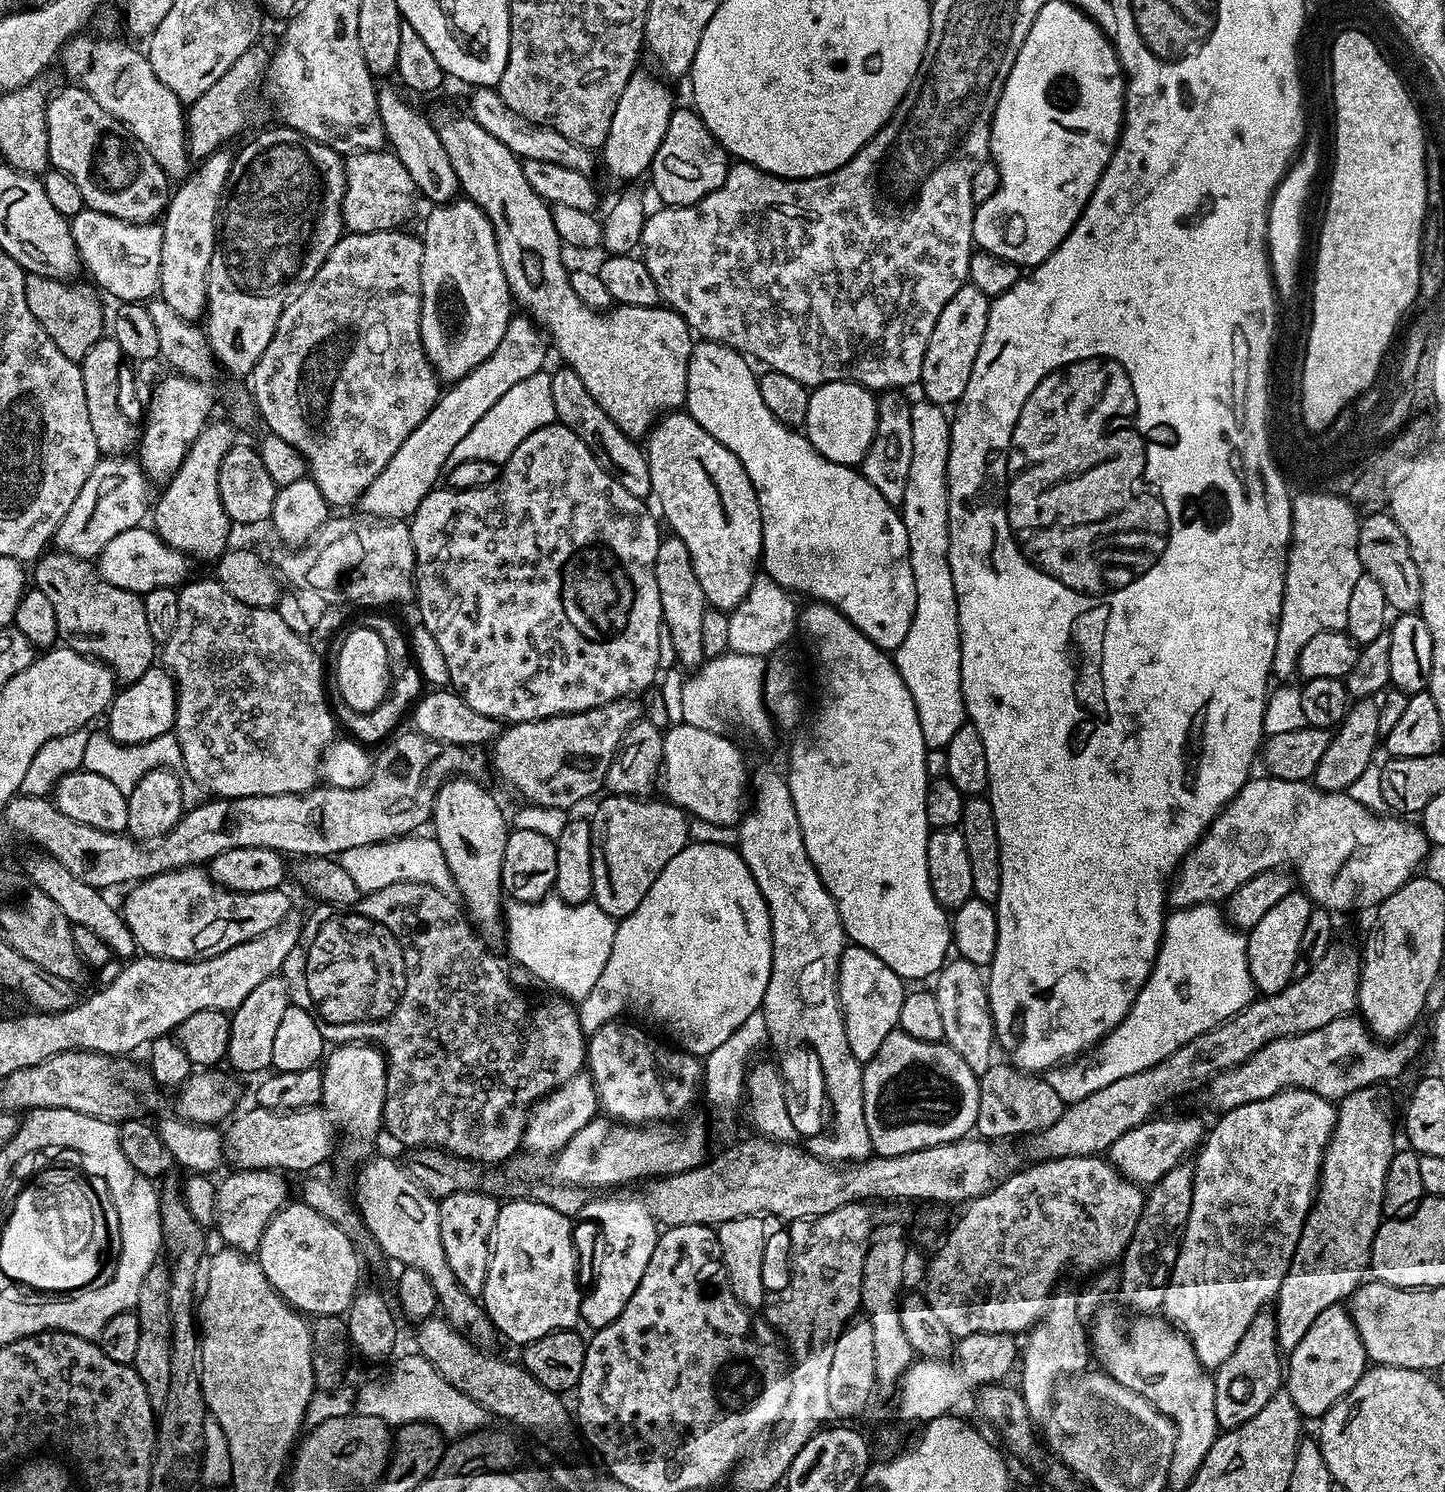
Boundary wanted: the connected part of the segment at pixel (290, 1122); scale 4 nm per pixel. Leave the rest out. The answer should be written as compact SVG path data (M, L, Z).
M252 1106L249 1112L238 1116L227 1125L228 1132L226 1128L226 1152L230 1160L236 1163L237 1169L259 1168L308 1174L319 1169L316 1167L334 1152L334 1124L323 1107L303 1108L297 1112L275 1112L269 1108Z

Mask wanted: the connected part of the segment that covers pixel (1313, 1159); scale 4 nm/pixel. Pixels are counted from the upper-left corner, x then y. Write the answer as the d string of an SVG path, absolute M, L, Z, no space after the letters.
M1288 1088L1285 1092L1279 1092L1270 1098L1262 1098L1262 1102L1250 1102L1246 1106L1238 1106L1234 1110L1223 1113L1217 1119L1220 1121L1213 1128L1211 1125L1210 1131L1205 1135L1194 1160L1194 1196L1190 1202L1190 1218L1186 1222L1186 1230L1180 1243L1178 1258L1174 1262L1174 1270L1170 1274L1167 1286L1164 1287L1162 1309L1168 1323L1179 1328L1188 1337L1205 1369L1215 1370L1222 1362L1226 1362L1226 1358L1234 1354L1234 1346L1242 1342L1242 1334L1246 1334L1246 1330L1254 1322L1258 1313L1265 1311L1275 1301L1278 1290L1282 1286L1282 1278L1294 1258L1294 1250L1298 1246L1302 1226L1306 1222L1308 1211L1312 1209L1312 1201L1316 1198L1324 1151L1336 1125L1336 1110L1337 1105L1333 1101L1322 1098L1318 1094L1301 1088Z

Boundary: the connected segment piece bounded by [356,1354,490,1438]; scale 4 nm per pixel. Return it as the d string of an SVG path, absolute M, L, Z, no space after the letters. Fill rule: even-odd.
M419 1354L413 1356L404 1356L396 1364L396 1369L392 1372L392 1380L385 1384L372 1382L370 1384L359 1385L356 1388L356 1412L361 1416L378 1418L385 1420L390 1426L399 1426L409 1424L410 1422L426 1422L440 1429L448 1438L459 1438L461 1436L470 1436L474 1432L481 1431L484 1424L490 1420L490 1413L482 1407L474 1398L470 1398L462 1390L456 1389L438 1372L438 1370L425 1358Z

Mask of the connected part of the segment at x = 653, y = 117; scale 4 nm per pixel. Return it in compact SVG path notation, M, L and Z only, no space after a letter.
M643 70L633 72L630 82L626 82L626 90L622 90L622 98L618 98L618 106L614 106L610 134L606 134L602 153L605 170L616 180L636 180L643 172L645 175L652 167L654 154L658 154L658 146L662 146L666 126L670 126L674 107L672 92L656 76Z

